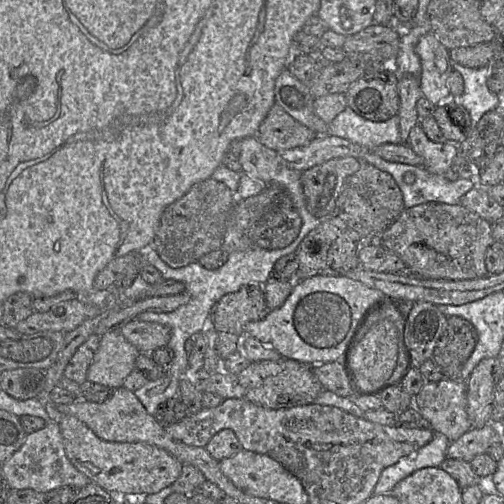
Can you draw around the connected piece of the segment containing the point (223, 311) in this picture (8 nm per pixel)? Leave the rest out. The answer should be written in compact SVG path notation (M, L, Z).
M246 285L224 295L210 310L209 328L217 333L244 336L248 323L265 318L267 307L263 286Z

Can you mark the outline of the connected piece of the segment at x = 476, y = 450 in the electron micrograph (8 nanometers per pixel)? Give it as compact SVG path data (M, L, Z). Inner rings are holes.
M492 423L471 428L457 440L450 442L447 457L470 462L476 456L487 453L488 449L501 438L499 426Z

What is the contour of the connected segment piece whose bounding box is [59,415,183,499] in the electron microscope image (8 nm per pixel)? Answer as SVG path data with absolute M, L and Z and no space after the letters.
M62 415L59 421L65 452L74 467L115 497L142 498L171 486L180 476L183 463L167 451L143 442L109 442L99 438L85 423L73 415Z

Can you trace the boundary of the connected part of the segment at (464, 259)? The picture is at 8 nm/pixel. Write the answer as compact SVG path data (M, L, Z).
M424 203L404 209L382 235L382 246L404 262L406 272L426 279L474 280L484 278L488 275L485 254L493 242L492 224L460 204Z

